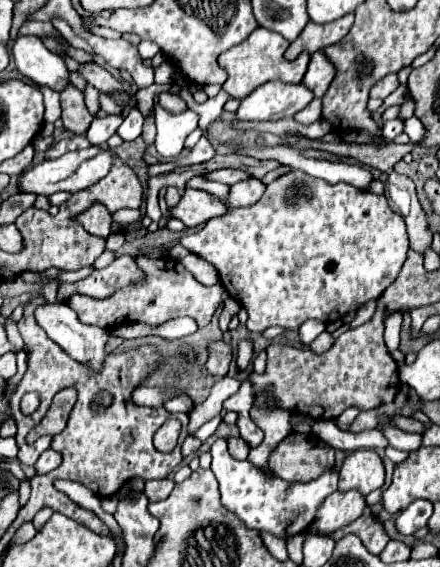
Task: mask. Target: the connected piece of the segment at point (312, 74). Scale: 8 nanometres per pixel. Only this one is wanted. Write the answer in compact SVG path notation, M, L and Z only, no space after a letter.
M314 52L308 64L308 72L302 78L302 84L318 98L324 96L324 92L328 90L332 78L334 78L336 70L330 64L330 60L322 54L322 52Z

